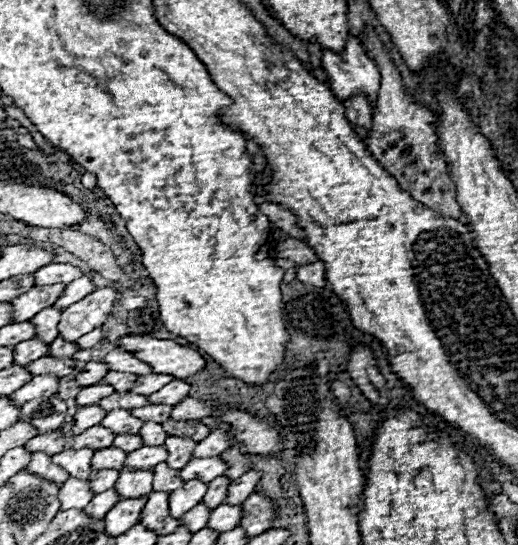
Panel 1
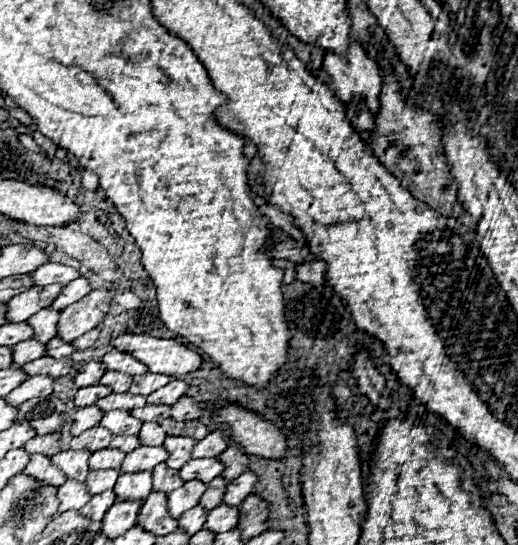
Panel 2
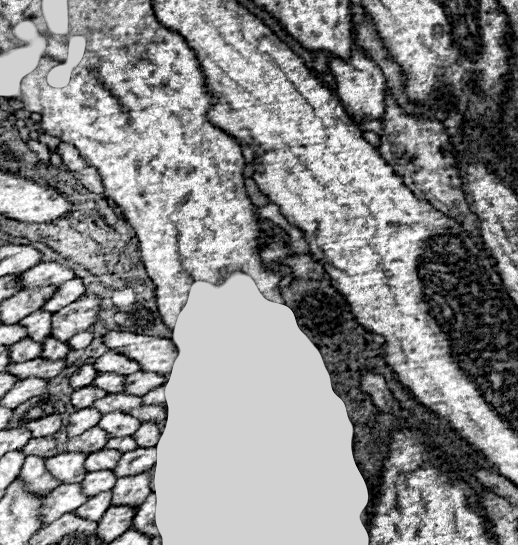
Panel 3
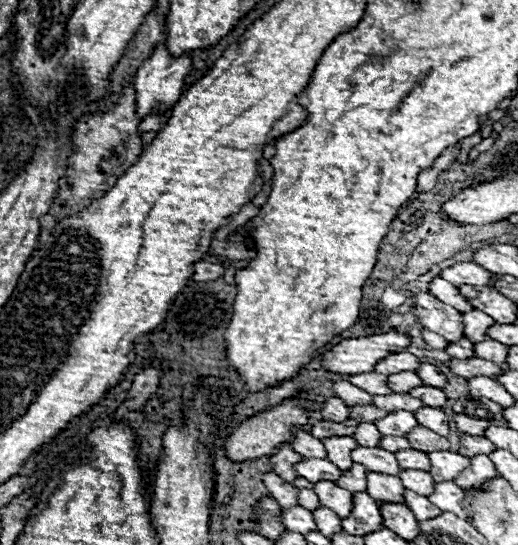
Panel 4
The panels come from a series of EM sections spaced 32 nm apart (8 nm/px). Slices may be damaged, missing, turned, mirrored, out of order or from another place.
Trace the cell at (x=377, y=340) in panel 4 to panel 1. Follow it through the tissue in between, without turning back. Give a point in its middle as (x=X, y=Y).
(x=166, y=358)

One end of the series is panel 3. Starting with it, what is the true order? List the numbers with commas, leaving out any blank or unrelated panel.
3, 4, 2, 1

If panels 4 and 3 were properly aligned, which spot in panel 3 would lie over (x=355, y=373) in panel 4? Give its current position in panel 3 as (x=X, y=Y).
(x=162, y=373)

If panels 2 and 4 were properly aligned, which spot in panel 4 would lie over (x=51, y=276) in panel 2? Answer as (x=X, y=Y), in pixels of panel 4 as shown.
(x=466, y=276)

